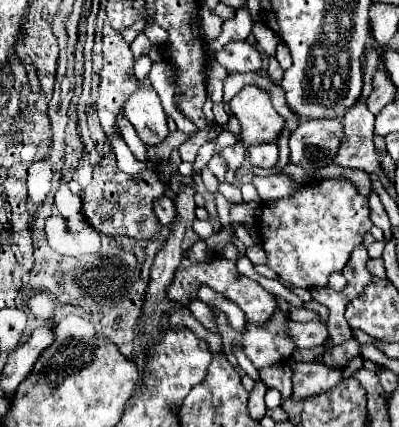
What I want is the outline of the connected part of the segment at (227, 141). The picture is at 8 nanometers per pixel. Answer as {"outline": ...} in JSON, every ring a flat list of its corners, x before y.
{"outline":[[223,130,223,132,219,134,219,138,217,138,217,152,219,152,221,148,235,146,237,142,239,142,239,136,237,136,237,134,233,134,233,132,229,132,229,130]]}

